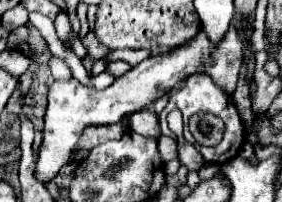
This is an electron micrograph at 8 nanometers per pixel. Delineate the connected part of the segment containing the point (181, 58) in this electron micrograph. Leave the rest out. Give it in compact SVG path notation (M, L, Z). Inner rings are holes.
M235 16L227 34L221 42L213 44L209 36L201 30L191 42L185 42L183 46L177 46L175 50L159 56L151 56L143 60L141 64L133 66L127 74L119 76L109 88L95 90L83 86L79 80L55 80L47 94L47 112L44 116L43 141L39 148L37 158L37 170L35 176L43 184L53 180L63 164L69 164L73 160L71 152L75 148L75 142L79 140L85 126L91 124L115 124L121 122L127 114L139 112L145 106L157 102L163 94L173 90L183 78L193 74L207 74L213 78L217 86L221 86L227 94L235 92L239 68L243 64L243 34L249 32L253 26L249 20Z

